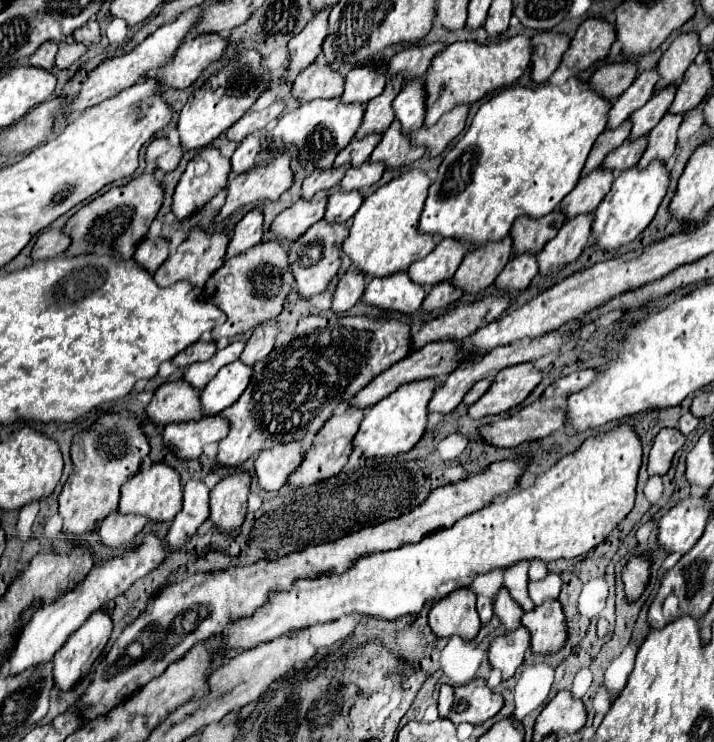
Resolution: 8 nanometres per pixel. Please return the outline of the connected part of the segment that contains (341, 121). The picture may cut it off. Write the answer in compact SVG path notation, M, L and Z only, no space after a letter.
M341 98L329 100L311 100L301 104L297 110L281 116L271 130L271 136L277 136L283 142L283 148L293 148L299 152L299 160L307 164L307 168L329 168L335 156L351 142L357 134L365 114L365 104L353 102L345 104Z

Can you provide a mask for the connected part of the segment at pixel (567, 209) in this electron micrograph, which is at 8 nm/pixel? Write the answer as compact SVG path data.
M599 166L593 172L589 172L587 176L583 176L579 180L579 184L575 186L575 192L571 192L571 196L567 196L567 200L563 200L561 210L567 218L573 218L577 214L585 214L585 212L593 212L601 200L607 196L607 192L611 190L615 180L615 172Z

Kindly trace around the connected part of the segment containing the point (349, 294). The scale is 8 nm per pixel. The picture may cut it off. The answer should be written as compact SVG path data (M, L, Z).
M351 268L343 274L343 278L337 284L335 290L335 298L333 298L333 312L347 312L349 308L353 308L361 296L365 292L365 276L361 270Z

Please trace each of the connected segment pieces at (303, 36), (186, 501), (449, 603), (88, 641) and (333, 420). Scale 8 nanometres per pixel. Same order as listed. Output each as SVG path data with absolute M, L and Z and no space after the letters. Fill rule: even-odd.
M331 6L315 12L315 16L309 20L309 24L289 42L289 52L291 52L291 64L287 74L297 76L303 68L315 62L315 58L321 52L321 44L327 36L327 18L329 18Z
M193 478L183 486L183 508L175 516L165 538L169 548L171 550L181 548L207 518L209 518L209 488L201 480Z
M469 588L455 590L449 596L441 598L429 610L429 626L437 638L461 636L465 640L473 640L481 628L477 610L477 596Z
M105 610L93 612L87 622L67 638L63 648L55 654L55 686L59 690L73 688L79 678L89 674L93 662L101 656L113 632L111 616Z
M347 406L343 412L337 412L331 418L327 418L323 428L315 434L315 440L313 440L311 448L307 450L303 464L289 476L289 484L297 488L297 486L309 486L313 482L321 482L331 476L337 476L349 460L349 454L353 450L353 438L359 430L363 414L365 414L365 410L355 410L355 408Z

